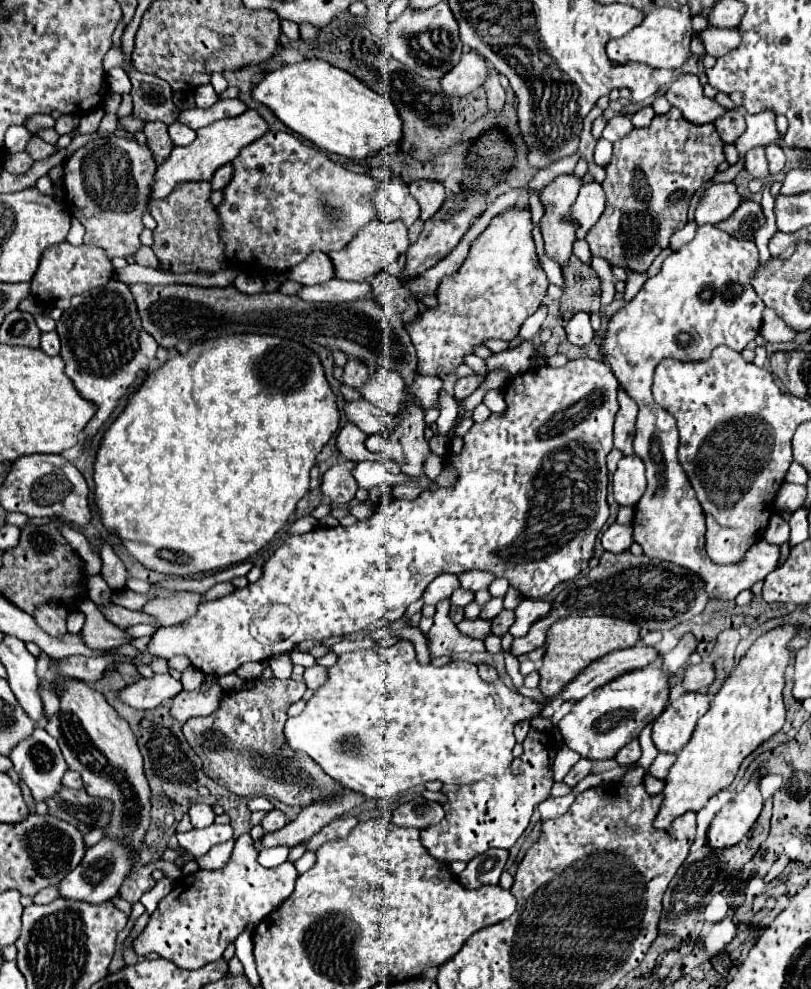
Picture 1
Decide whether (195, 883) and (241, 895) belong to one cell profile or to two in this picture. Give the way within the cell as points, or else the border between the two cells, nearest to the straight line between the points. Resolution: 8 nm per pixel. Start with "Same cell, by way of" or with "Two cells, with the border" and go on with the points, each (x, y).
Same cell, by way of (218, 879)

